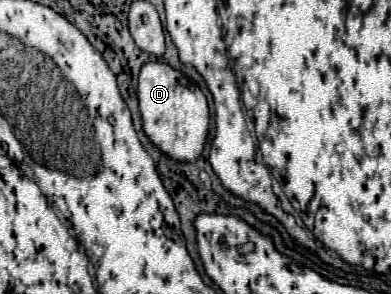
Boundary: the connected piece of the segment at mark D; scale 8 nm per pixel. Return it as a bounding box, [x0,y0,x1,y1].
[137,61,209,161]

